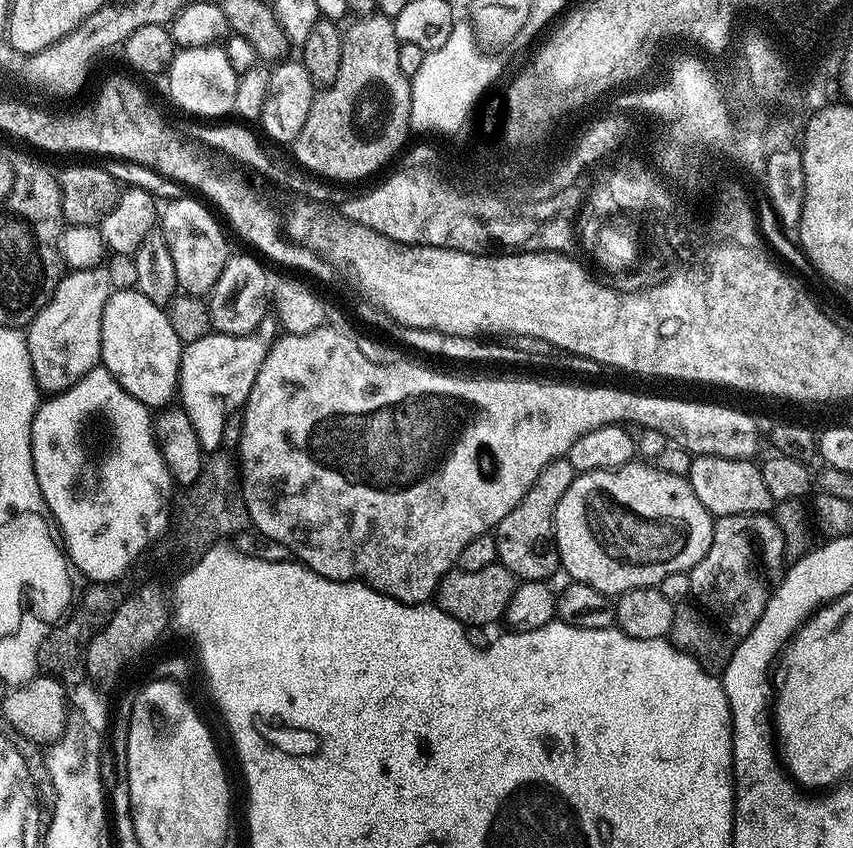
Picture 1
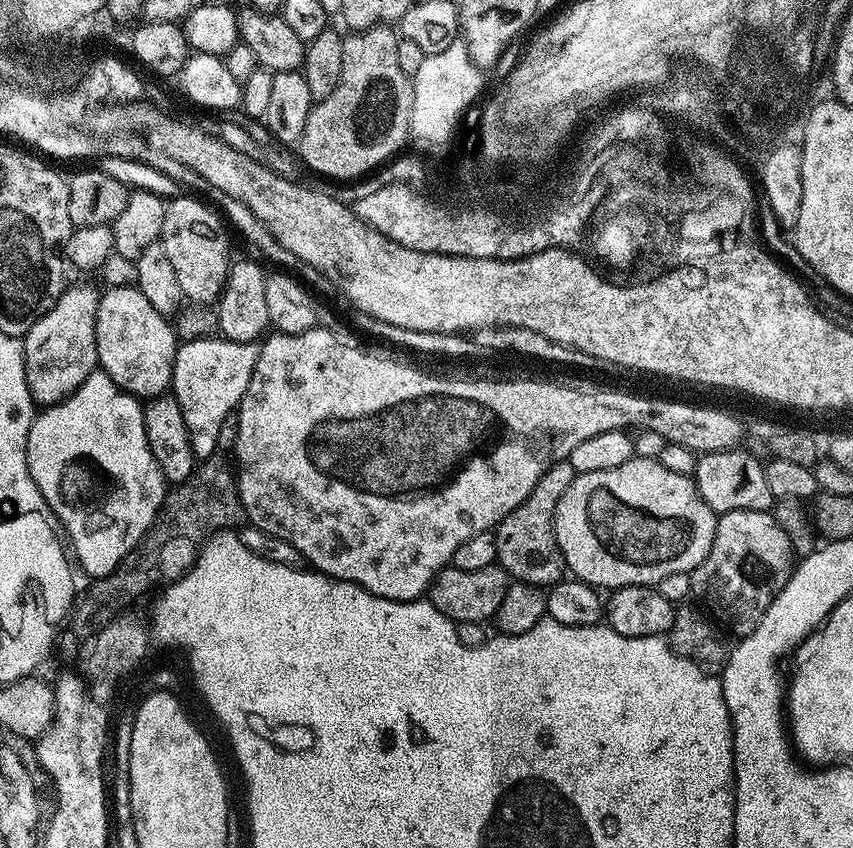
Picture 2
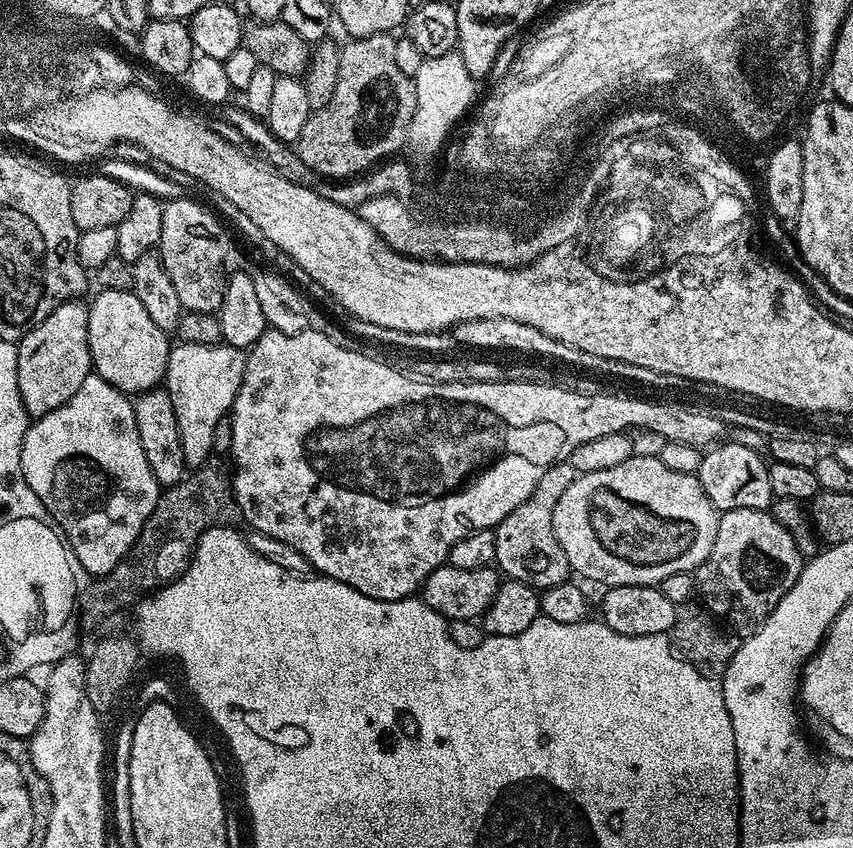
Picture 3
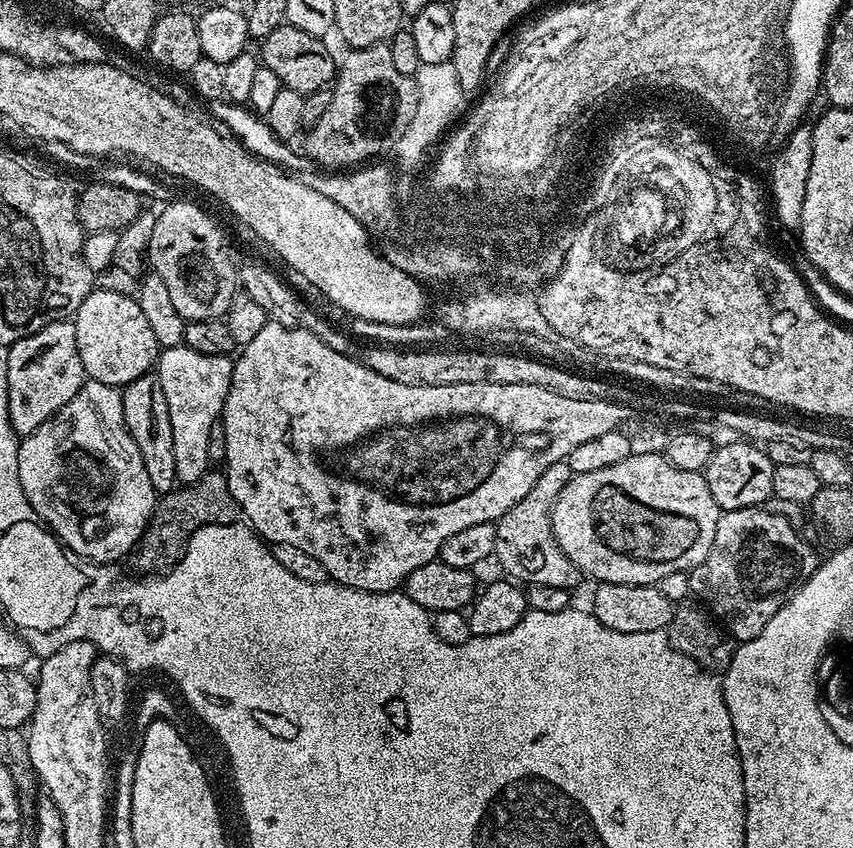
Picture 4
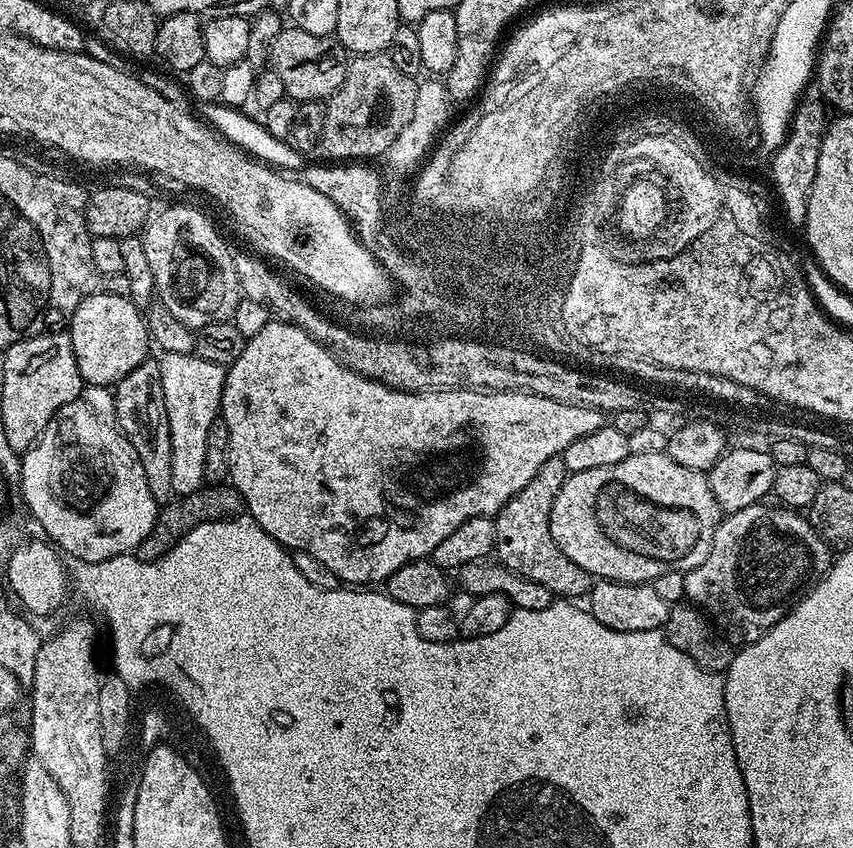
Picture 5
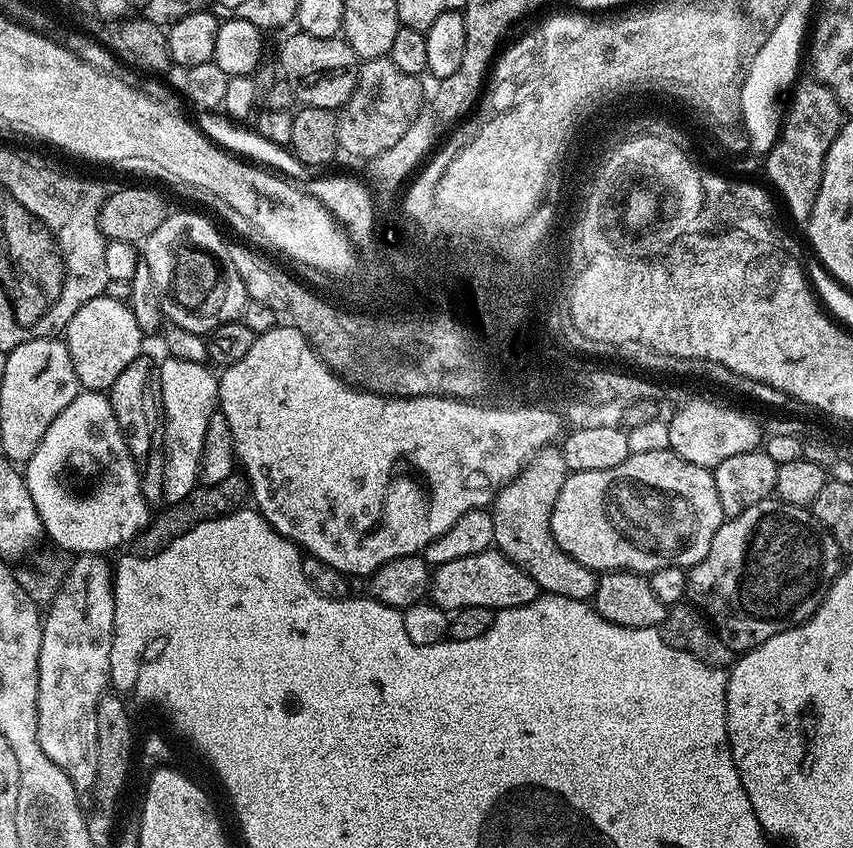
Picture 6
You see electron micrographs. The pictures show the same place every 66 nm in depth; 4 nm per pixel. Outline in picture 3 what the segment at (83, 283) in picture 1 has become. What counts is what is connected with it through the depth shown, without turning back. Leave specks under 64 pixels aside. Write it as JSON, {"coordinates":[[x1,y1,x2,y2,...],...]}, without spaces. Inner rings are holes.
{"coordinates":[[79,299,58,306,30,334,18,341,18,390,29,417,35,418,58,410,88,376,93,375,92,355,88,345,88,304]]}

